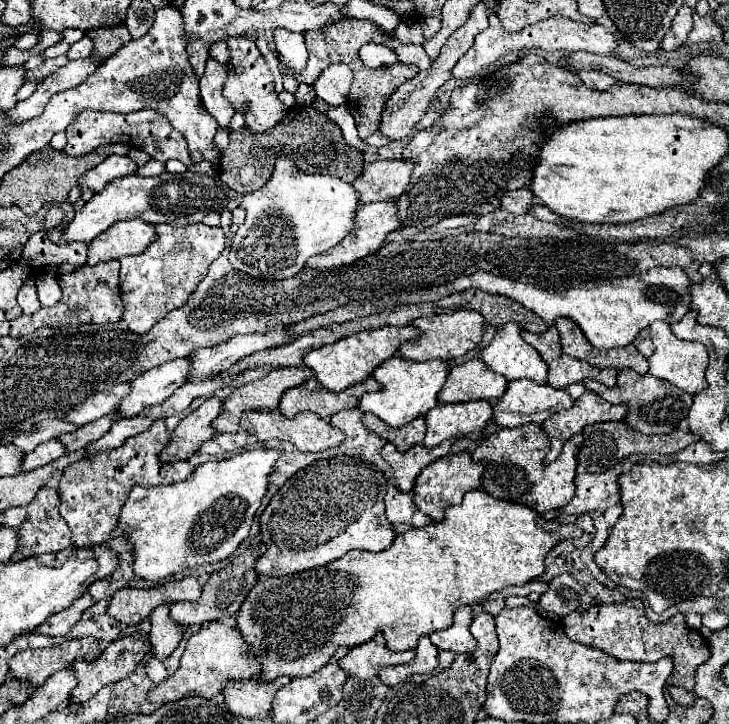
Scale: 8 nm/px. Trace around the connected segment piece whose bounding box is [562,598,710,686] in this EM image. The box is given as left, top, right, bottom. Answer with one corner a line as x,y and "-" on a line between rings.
640,598
624,600
622,604
614,602
614,604
606,604
606,606
594,606
584,614
574,612
574,614
568,614
562,622
564,622
566,634
574,642
602,650
616,660
656,662
664,656
672,658
674,670
670,674
668,684
676,684
676,686
694,684
696,668
710,658
710,648
708,648
706,638
698,630
694,630
686,624
684,614
676,614
664,624
654,624
646,618
644,604

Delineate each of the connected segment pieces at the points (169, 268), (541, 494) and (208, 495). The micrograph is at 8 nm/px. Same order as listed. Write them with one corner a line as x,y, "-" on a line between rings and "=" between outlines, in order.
158,224
156,230
158,238
142,254
126,256
120,260
124,320
136,334
146,334
170,310
180,308
188,302
190,294
208,274
208,266
224,250
226,240
222,228
210,228
206,224
190,224
184,228
=
524,424
518,428
500,428
484,438
472,452
474,460
486,460
486,472
482,476
482,488
494,498
510,500
530,506
538,514
566,506
574,496
574,474
578,444
568,440
556,462
544,464
550,444
542,424
=
282,448
250,450
228,460
206,462
198,466
192,478
186,482
154,488
134,486
120,514
120,528
128,538
132,538
134,544
134,574
150,582
164,582
168,576
182,574
188,568
220,562
232,556
232,552
248,538
254,514
260,508
264,494
268,492
268,476
272,474
274,464
282,452

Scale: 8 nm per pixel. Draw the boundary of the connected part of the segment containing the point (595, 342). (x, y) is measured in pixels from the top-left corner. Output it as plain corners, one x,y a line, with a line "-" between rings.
654,268
628,278
594,279
582,282
564,290
546,290
532,284
514,282
510,278
494,276
488,272
476,272
472,276
461,276
453,281
440,285
420,288
414,292
404,292
400,295
399,304
427,303
439,300
454,292
462,292
470,288
479,288
490,294
508,296
528,310
538,314
548,326
554,324
556,318
572,318
590,340
592,346
610,350
628,346
634,338
648,328
652,322
662,320
668,324
678,322
690,310
690,280
682,268

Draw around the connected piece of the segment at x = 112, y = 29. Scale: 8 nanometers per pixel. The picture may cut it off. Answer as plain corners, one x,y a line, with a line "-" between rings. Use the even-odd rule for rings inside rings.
118,24
118,26
108,26
108,28
98,28
98,30
90,30
86,32
86,36
90,36
90,40
94,42
94,52
92,56
98,60
110,58
110,54
114,54
114,50
118,50
118,46
126,44
128,40
132,40
126,24

